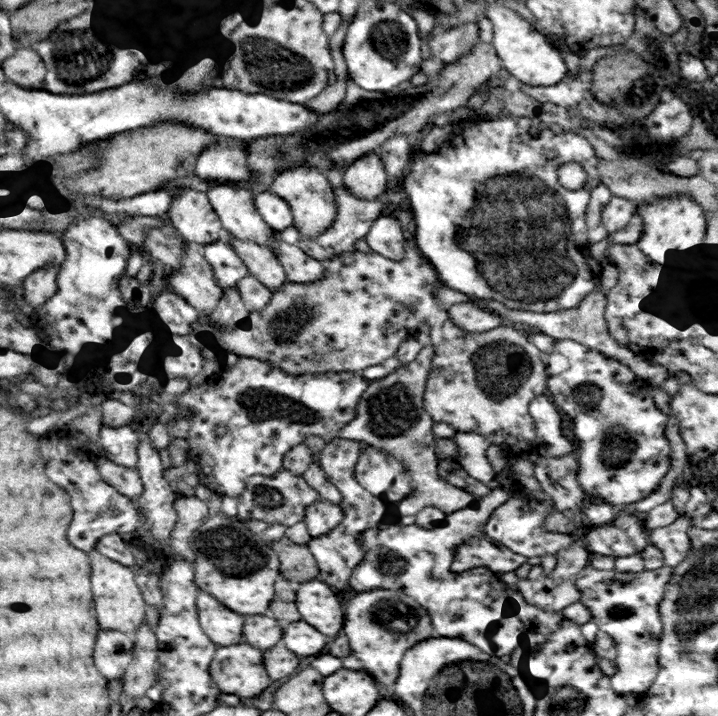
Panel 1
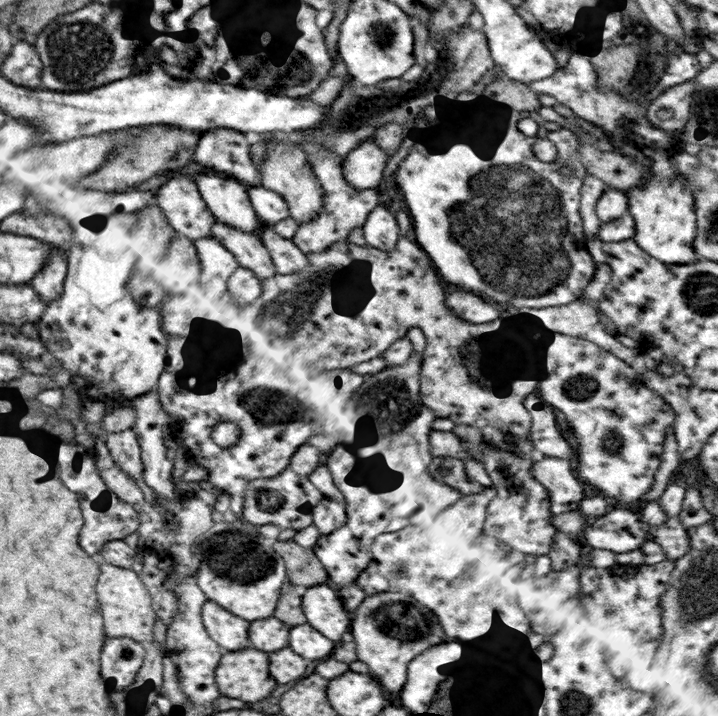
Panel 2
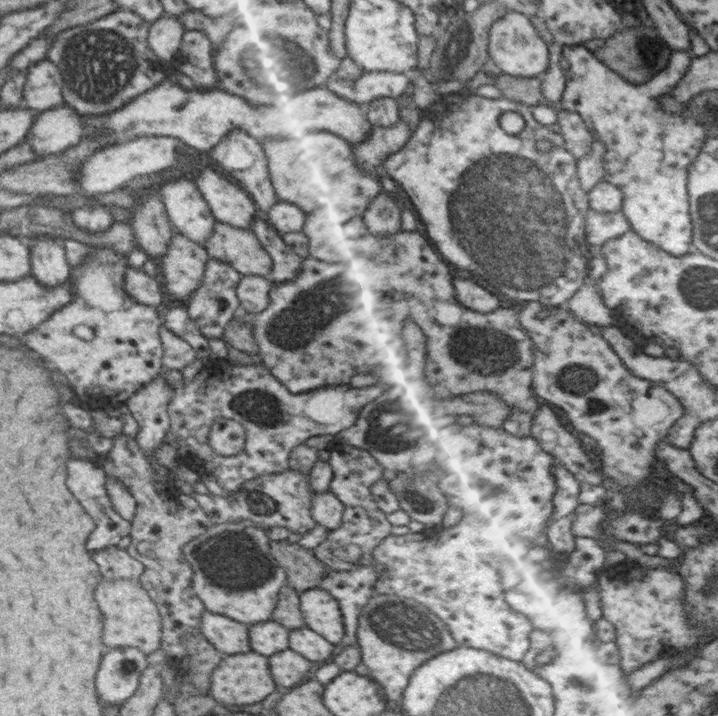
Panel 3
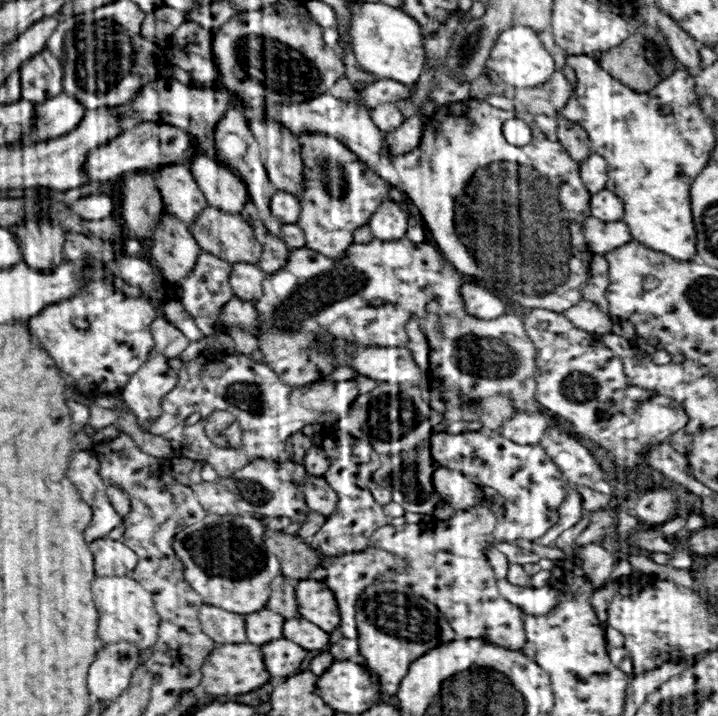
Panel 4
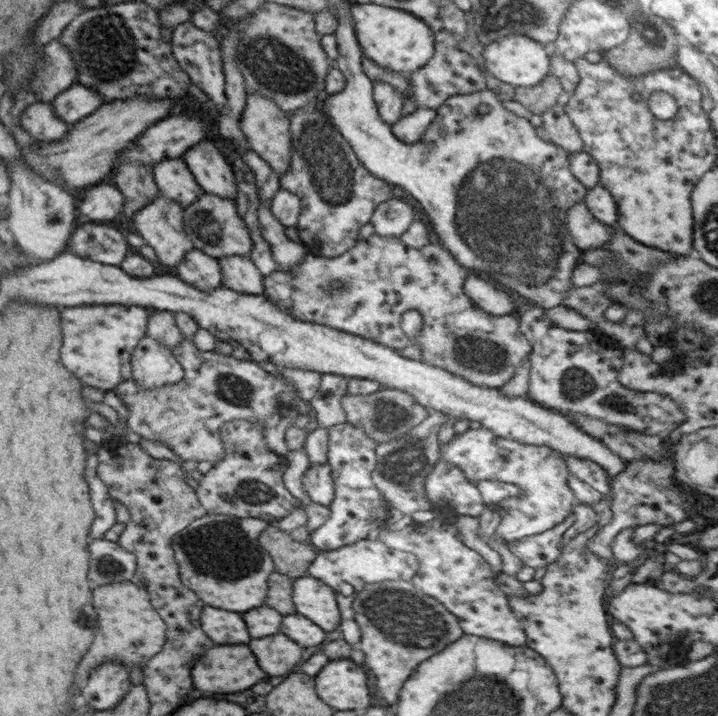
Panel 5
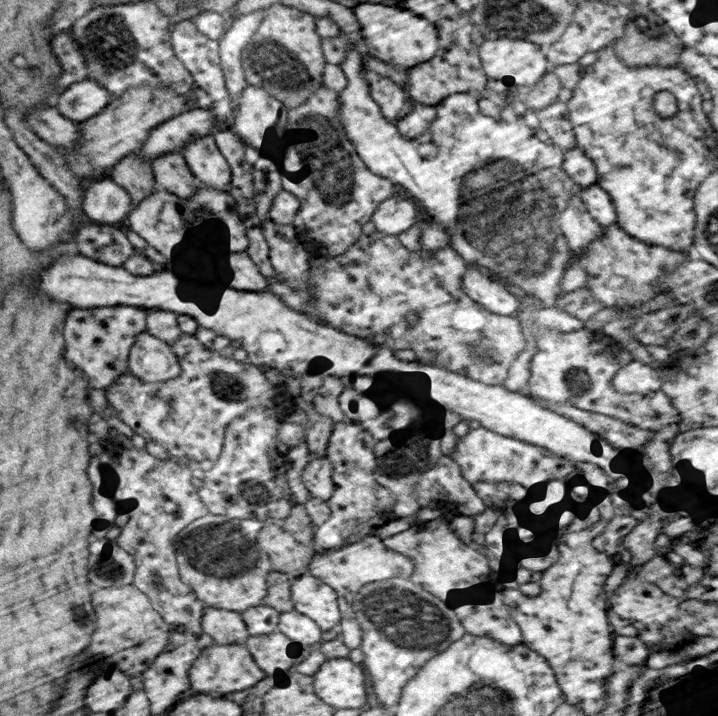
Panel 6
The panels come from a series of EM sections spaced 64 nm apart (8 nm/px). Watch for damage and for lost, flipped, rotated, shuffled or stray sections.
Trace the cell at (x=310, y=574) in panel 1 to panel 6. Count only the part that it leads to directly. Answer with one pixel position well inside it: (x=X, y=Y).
(x=286, y=555)

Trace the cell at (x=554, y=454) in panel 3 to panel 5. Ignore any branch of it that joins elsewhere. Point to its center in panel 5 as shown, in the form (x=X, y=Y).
(x=593, y=475)

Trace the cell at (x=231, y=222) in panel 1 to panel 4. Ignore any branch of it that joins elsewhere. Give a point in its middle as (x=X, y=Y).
(x=219, y=186)

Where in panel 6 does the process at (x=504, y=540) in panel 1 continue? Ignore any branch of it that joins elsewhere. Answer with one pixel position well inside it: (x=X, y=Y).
(x=482, y=456)

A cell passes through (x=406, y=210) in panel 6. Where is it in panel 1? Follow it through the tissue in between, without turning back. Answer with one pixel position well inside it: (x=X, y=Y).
(x=385, y=238)

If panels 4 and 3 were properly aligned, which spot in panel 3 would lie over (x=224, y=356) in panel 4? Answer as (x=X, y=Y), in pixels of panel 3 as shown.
(x=229, y=365)

